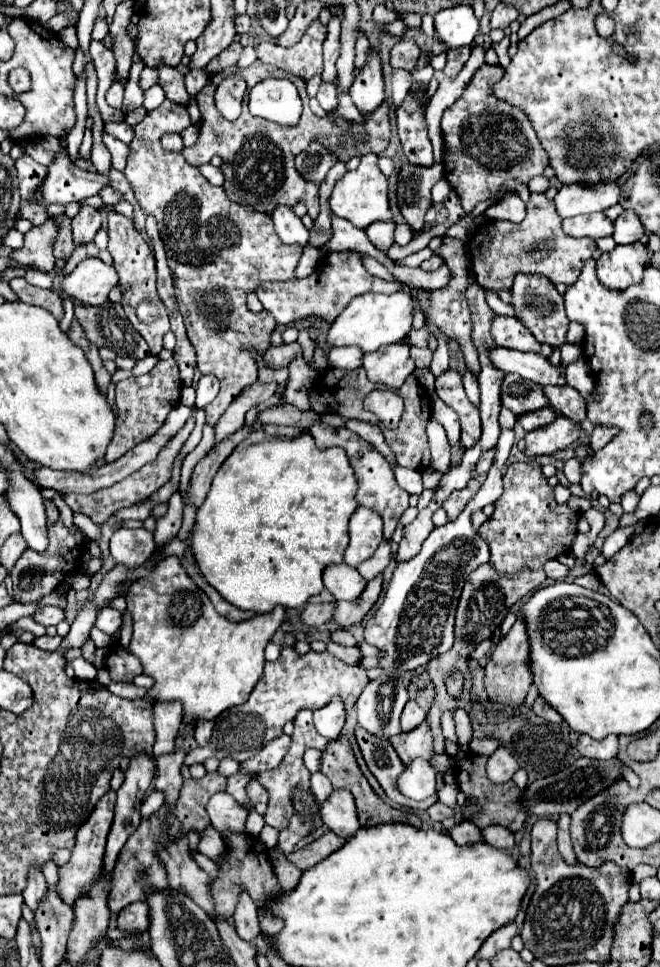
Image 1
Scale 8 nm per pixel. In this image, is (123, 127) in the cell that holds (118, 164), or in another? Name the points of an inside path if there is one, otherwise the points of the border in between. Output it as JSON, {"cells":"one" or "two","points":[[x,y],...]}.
{"cells":"two","points":[[104,131],[107,131],[110,135],[113,135],[115,138],[121,140],[121,142],[124,142],[125,144],[129,145]]}

